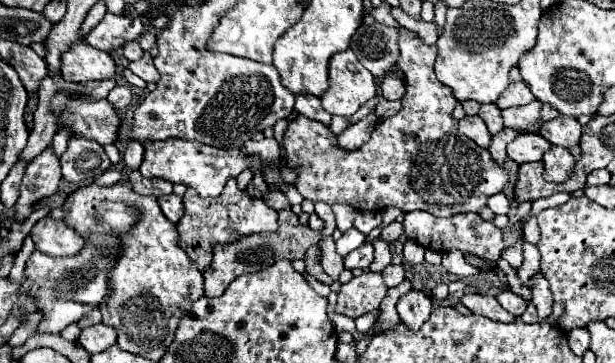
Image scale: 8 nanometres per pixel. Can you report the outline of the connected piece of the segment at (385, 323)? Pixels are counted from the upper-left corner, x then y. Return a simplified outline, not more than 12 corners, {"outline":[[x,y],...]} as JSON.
{"outline":[[411,280],[389,288],[379,306],[377,334],[401,322],[395,306],[411,290]]}

